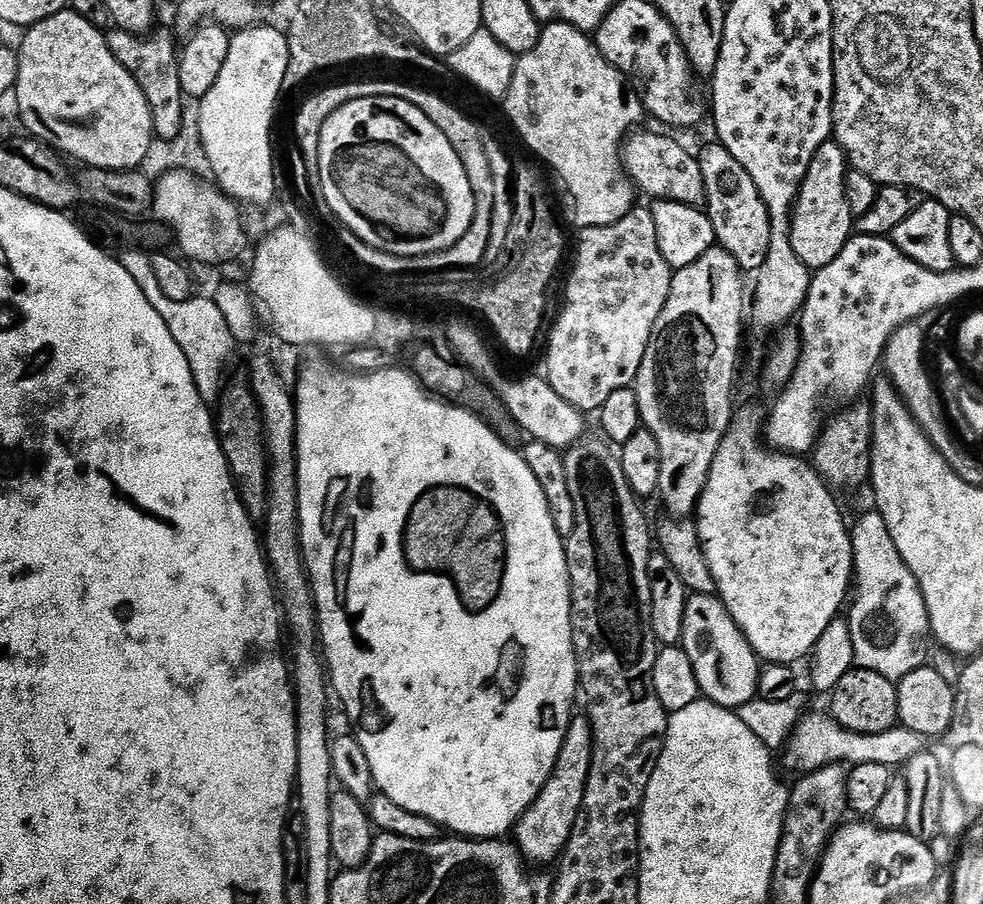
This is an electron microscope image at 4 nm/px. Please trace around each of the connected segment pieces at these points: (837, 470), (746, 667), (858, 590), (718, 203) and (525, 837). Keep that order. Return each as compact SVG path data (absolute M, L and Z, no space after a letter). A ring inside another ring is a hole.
M853 403L845 412L840 412L832 421L819 429L810 464L820 479L832 490L856 488L870 476L872 455L872 409L867 403ZM853 407L853 408L850 408Z
M689 595L682 618L680 644L686 657L690 658L699 695L703 699L733 710L740 710L743 704L757 699L756 686L760 677L761 661L724 609L719 596Z
M864 512L850 528L854 599L846 612L850 642L859 667L874 670L882 678L898 682L906 674L925 667L924 639L930 636L924 599L912 571L900 560L882 514ZM856 596L856 601L855 600Z
M723 142L706 145L698 152L698 159L704 183L703 207L714 226L716 244L728 251L741 273L759 272L762 262L766 262L766 254L770 254L772 223L766 202L762 202L762 194L758 194L758 186L754 186L754 178L742 170L742 162L726 150Z
M584 714L573 715L566 738L562 742L562 750L558 754L558 762L546 786L542 786L538 798L534 798L534 802L523 812L514 829L514 843L529 865L555 865L559 861L560 854L574 830L574 822L580 813L582 794L586 792L586 778L590 772L591 757L592 727L588 717Z

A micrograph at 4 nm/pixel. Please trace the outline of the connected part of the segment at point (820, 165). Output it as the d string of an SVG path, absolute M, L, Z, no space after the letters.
M832 138L818 146L818 154L814 154L806 170L806 178L792 208L792 229L788 237L794 246L794 254L798 254L810 270L828 266L854 235L854 217L844 190L849 171L844 149Z

